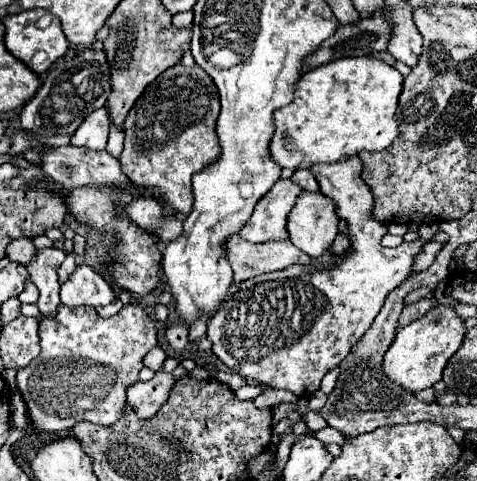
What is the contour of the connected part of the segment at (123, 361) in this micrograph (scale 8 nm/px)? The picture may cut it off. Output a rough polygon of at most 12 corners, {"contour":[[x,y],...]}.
{"contour":[[59,306],[17,370],[35,432],[115,424],[157,326]]}

